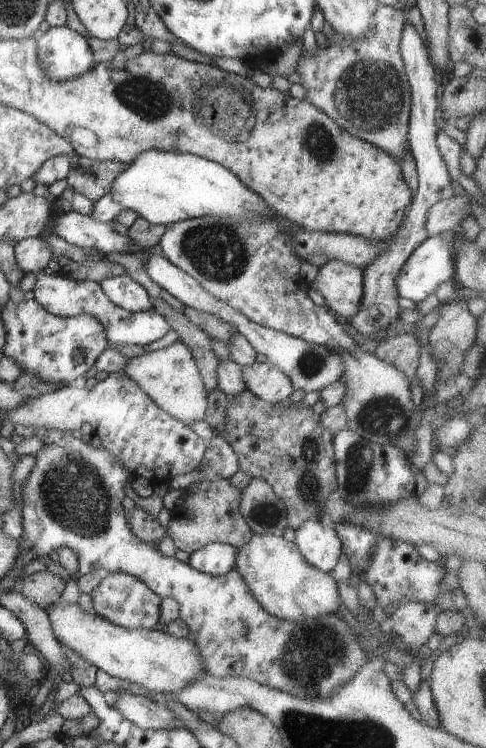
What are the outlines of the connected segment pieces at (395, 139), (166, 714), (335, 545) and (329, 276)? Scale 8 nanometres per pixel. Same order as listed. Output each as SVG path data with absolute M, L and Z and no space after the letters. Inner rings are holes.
M379 5L372 16L372 30L366 38L348 38L346 34L340 34L334 30L333 34L326 36L328 44L319 46L311 55L300 56L296 73L301 80L300 85L304 88L305 99L322 110L326 116L330 116L342 130L347 130L354 138L362 142L373 144L376 148L388 152L394 160L400 160L406 150L410 150L408 144L409 112L411 107L411 90L402 55L400 54L400 38L402 30L408 22L400 8L390 5Z
M119 692L117 701L110 706L128 718L134 726L143 729L179 728L179 720L170 709L166 706L157 707L154 701L135 693Z
M307 520L295 530L294 542L302 556L314 568L331 573L343 558L342 543L331 524Z
M328 259L320 266L312 286L324 298L330 312L350 319L360 310L363 280L364 271L360 268Z

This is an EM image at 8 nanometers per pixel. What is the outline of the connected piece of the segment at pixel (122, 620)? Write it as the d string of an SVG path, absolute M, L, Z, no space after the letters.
M115 572L106 574L100 584L90 592L94 614L110 620L112 624L130 630L153 630L159 628L160 612L163 598L154 594L145 582L124 574Z

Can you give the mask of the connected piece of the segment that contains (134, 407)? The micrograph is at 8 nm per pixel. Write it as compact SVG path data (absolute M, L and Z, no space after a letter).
M124 372L110 373L91 389L82 383L68 384L40 397L28 397L20 408L2 411L5 413L2 426L9 422L14 428L22 425L76 432L83 424L90 424L94 435L100 438L102 448L122 462L131 477L145 478L154 488L198 468L208 448L206 439L196 435L190 425L162 410Z

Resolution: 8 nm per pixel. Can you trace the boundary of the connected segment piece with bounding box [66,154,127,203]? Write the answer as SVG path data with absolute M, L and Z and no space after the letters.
M75 154L66 182L75 194L82 194L94 203L110 192L112 182L126 167L121 162L92 160Z

